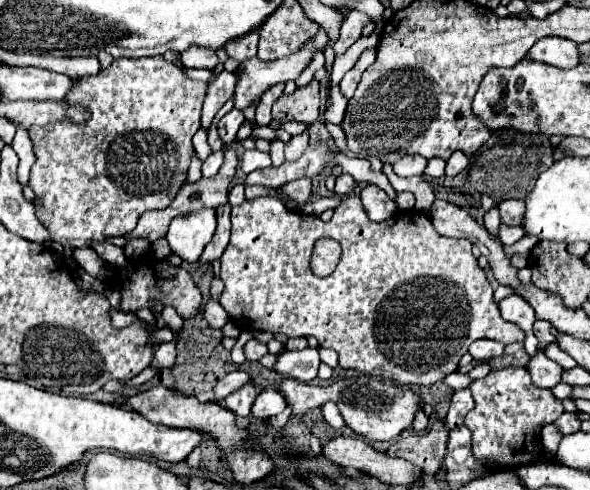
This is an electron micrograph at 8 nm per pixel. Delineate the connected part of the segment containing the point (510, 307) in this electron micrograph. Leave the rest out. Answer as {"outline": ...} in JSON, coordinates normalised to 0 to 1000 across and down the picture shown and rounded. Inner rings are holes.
{"outline":[[[869,600],[869,604],[859,604],[846,616],[846,637],[859,657],[873,657],[880,669],[886,669],[892,684],[890,714],[903,727],[910,718],[910,690],[903,680],[907,657],[903,629],[897,629],[897,620],[890,620],[890,612],[883,604]]]}

